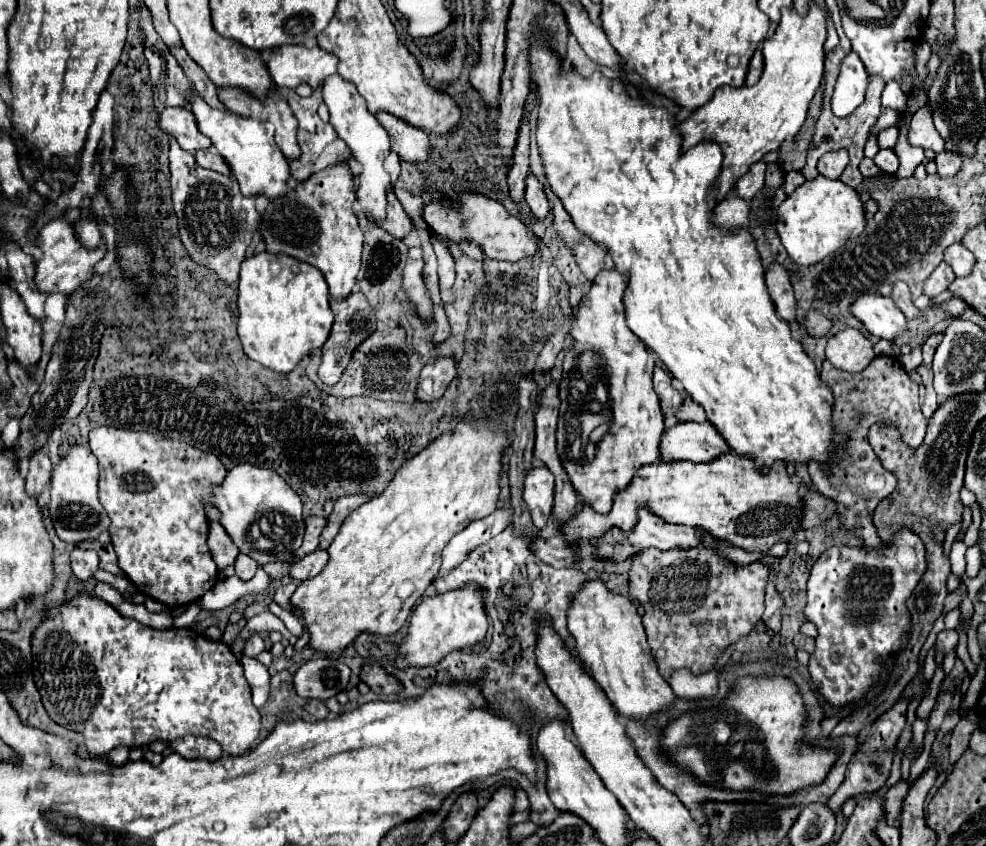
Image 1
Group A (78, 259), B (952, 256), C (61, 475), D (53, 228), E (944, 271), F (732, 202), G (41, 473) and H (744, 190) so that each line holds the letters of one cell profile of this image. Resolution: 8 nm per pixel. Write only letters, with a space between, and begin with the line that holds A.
A D
B
C
E
F
G
H

